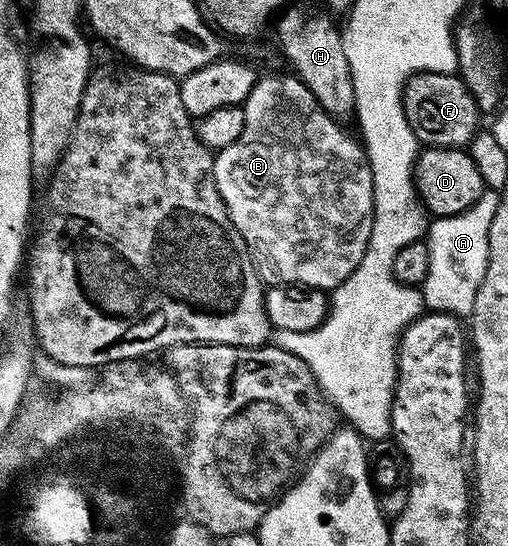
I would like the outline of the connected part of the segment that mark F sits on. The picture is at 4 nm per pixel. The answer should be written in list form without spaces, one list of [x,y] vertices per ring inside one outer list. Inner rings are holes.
[[[417,72],[401,91],[401,105],[417,141],[430,148],[464,149],[470,138],[479,131],[477,103],[460,75]]]

